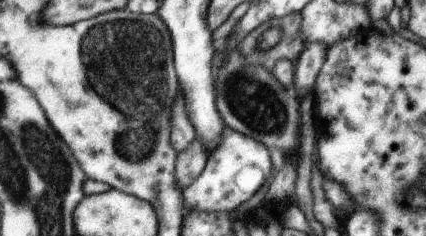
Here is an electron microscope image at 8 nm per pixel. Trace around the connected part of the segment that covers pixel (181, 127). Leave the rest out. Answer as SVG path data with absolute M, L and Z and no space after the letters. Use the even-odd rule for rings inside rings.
M179 87L177 100L175 100L173 108L171 108L169 122L171 123L170 139L174 145L174 149L178 152L183 152L195 140L197 134L195 128L193 128L193 124L189 122L187 106L185 106L185 96L183 96L181 87Z

